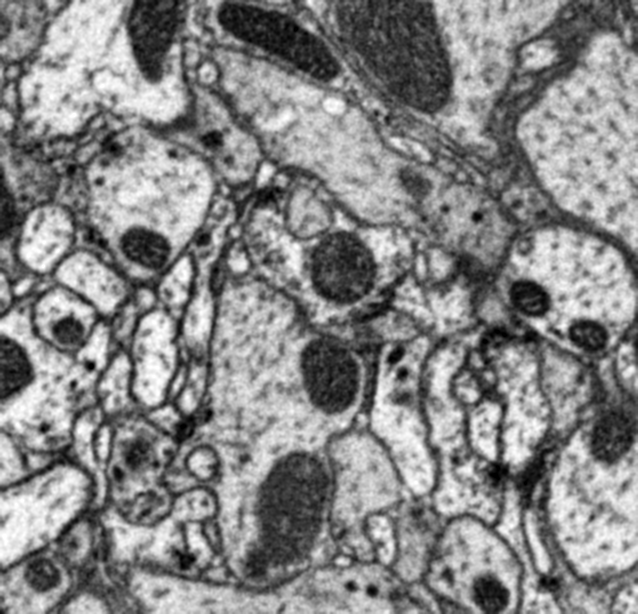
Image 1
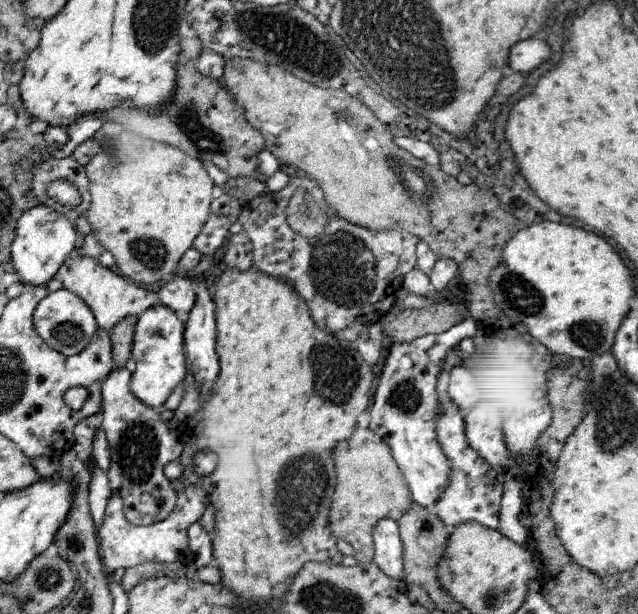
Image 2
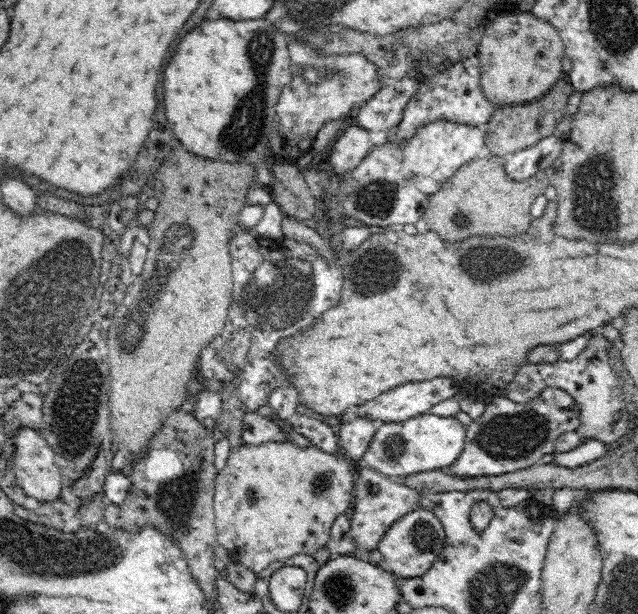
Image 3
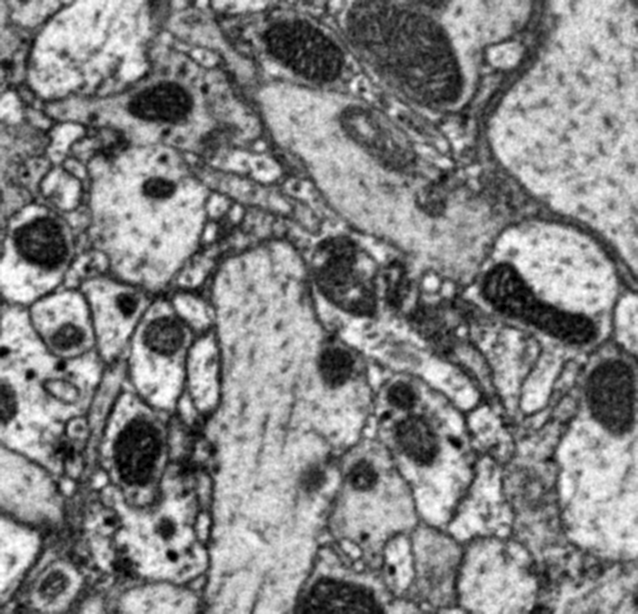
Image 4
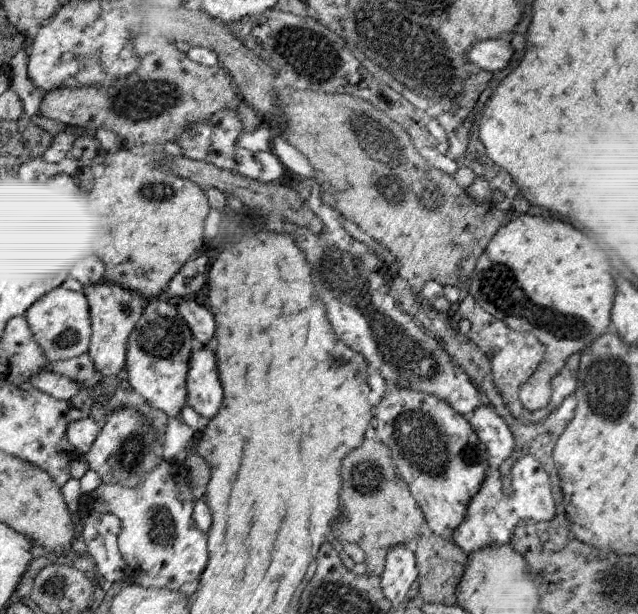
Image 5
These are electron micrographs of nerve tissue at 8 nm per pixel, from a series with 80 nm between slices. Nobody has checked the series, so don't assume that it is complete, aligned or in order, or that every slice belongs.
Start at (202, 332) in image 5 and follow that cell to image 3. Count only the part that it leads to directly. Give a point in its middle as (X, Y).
(353, 437)

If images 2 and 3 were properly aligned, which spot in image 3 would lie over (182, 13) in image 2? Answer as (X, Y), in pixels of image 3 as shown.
(82, 528)

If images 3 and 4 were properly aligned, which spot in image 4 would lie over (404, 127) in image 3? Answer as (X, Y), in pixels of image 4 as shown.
(464, 444)

